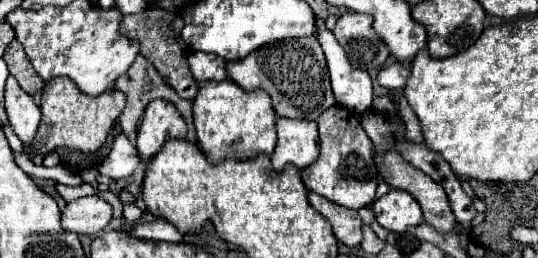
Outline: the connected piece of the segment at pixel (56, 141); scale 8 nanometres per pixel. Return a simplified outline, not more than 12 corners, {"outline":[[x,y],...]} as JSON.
{"outline":[[45,83],[31,149],[97,151],[125,107],[121,91]]}

